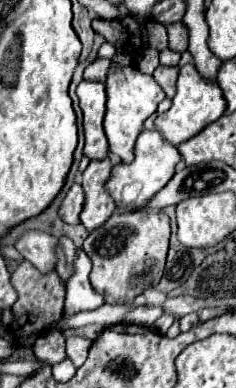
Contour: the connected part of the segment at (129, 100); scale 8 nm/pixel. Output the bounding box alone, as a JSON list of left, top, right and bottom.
[105,66,165,164]

